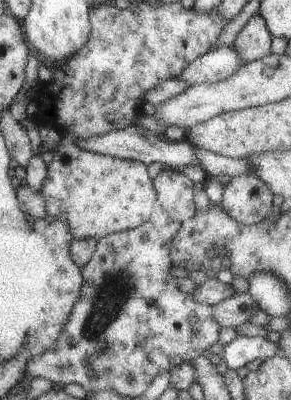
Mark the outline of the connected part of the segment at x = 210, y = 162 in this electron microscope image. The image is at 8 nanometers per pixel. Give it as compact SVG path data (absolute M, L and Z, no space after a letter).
M194 146L194 153L200 159L202 169L213 177L228 175L232 178L238 175L248 175L252 171L252 165L248 165L246 158L226 157L197 146Z

